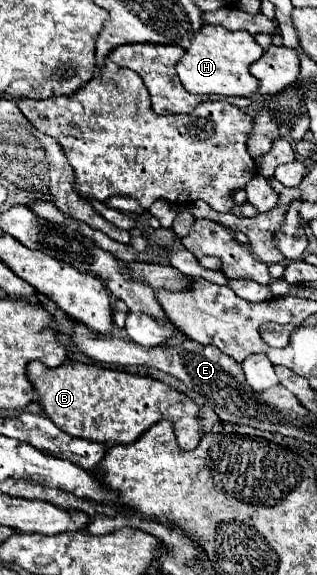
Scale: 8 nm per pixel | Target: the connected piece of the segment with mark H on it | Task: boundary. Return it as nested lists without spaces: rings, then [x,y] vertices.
[[[204,25],[196,31],[188,51],[176,63],[176,73],[188,93],[252,97],[258,89],[258,81],[250,75],[248,67],[260,59],[262,53],[262,47],[248,31],[228,31],[220,25]]]

